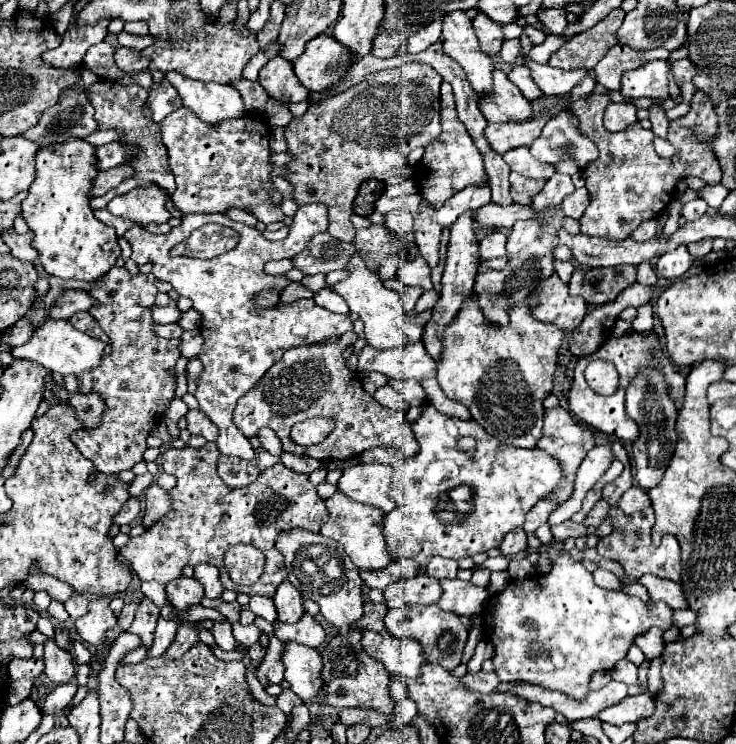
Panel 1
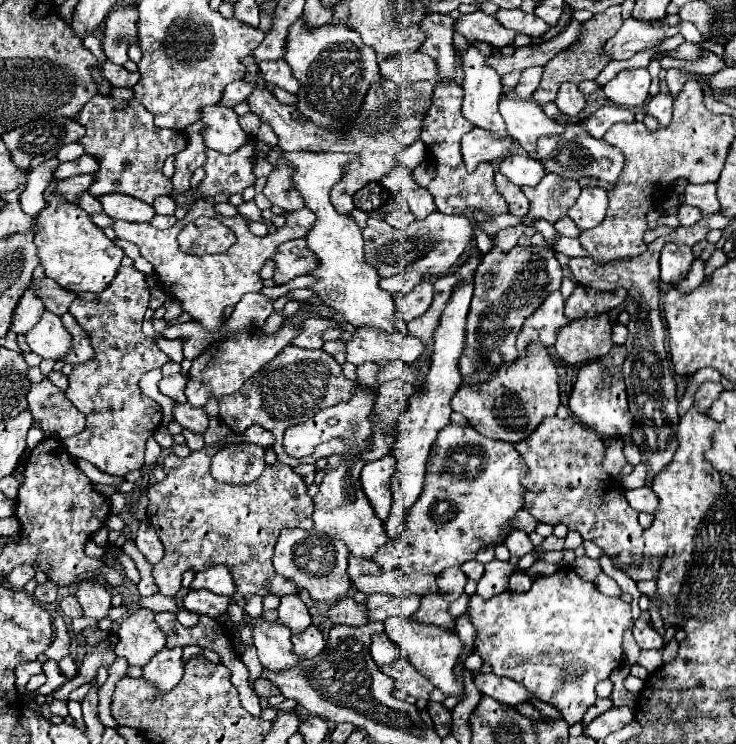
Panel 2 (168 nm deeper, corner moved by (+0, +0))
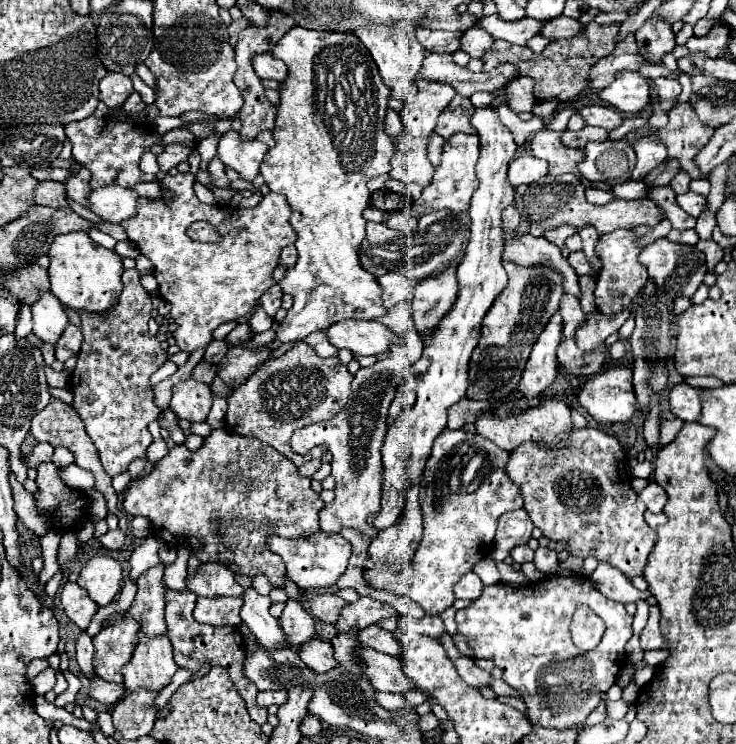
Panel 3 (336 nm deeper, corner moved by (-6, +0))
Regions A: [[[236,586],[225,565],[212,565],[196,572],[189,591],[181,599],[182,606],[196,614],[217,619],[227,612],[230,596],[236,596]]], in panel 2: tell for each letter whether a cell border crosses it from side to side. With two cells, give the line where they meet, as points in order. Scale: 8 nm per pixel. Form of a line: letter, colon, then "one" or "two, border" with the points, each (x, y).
A: two, border (189, 589), (204, 588), (229, 597)

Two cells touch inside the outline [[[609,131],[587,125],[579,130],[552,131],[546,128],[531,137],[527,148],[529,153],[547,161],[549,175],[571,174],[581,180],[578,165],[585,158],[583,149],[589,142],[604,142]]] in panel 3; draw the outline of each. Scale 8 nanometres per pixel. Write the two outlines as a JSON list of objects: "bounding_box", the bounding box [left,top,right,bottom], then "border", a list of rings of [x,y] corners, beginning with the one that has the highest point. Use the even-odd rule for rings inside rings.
[{"bounding_box":[561,125,609,150],"border":[[[587,125],[579,130],[565,130],[561,141],[566,147],[583,150],[589,142],[604,142],[608,139],[609,131],[600,127]]]},{"bounding_box":[527,128,585,180],"border":[[[546,128],[537,131],[531,137],[527,148],[529,153],[547,161],[549,175],[571,174],[581,180],[583,177],[578,170],[578,165],[585,158],[581,149],[571,149],[562,144],[561,131],[547,130]]]}]

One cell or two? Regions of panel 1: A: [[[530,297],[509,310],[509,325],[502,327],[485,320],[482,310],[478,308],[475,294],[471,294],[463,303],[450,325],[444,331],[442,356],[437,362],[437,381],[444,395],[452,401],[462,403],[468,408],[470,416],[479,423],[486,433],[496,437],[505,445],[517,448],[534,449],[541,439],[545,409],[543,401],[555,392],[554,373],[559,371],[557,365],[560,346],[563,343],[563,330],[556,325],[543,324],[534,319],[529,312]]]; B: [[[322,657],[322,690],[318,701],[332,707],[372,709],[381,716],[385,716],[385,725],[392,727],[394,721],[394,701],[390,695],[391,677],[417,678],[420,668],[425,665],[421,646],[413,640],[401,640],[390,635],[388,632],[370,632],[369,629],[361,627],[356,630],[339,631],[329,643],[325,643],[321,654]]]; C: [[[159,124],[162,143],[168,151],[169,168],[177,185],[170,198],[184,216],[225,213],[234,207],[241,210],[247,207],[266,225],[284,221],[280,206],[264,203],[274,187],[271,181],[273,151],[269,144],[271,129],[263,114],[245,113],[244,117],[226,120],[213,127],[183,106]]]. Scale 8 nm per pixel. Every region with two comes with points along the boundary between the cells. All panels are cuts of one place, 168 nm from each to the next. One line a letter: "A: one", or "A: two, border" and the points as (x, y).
A: one
B: two, border (359, 627), (362, 647), (391, 676)
C: one

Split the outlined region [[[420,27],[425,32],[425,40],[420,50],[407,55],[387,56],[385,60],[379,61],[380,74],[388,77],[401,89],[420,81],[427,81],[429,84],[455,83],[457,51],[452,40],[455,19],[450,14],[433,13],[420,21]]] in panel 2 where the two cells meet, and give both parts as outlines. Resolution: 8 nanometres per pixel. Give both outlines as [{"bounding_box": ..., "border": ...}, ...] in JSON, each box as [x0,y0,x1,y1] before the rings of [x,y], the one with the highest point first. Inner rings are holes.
[{"bounding_box":[419,13,457,83],"border":[[[433,13],[420,21],[420,27],[425,32],[425,40],[419,51],[436,62],[445,82],[455,83],[457,51],[452,40],[455,19],[450,14]]]},{"bounding_box":[379,51,445,89],"border":[[[420,51],[407,55],[387,56],[385,60],[379,61],[379,70],[381,75],[388,77],[401,89],[420,81],[427,81],[429,84],[445,82],[440,77],[436,62]]]}]

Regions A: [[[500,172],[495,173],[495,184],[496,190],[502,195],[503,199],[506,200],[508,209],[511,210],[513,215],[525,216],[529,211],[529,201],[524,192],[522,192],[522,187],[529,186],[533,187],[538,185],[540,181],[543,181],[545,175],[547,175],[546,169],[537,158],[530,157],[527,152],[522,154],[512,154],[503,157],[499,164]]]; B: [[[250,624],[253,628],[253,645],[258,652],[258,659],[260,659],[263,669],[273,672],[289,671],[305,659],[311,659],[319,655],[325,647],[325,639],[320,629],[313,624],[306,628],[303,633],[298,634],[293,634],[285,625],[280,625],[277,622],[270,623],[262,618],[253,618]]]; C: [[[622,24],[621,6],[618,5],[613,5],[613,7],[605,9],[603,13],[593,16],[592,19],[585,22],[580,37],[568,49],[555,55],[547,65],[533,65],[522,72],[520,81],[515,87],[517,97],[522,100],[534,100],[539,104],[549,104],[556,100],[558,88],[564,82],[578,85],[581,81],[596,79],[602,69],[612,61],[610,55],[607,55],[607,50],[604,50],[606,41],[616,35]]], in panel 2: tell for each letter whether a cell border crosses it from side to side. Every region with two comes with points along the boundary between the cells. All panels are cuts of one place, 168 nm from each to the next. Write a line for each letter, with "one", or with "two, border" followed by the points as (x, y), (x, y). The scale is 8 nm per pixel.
A: two, border (499, 173), (501, 172), (521, 188)
B: two, border (293, 634), (290, 637), (292, 649), (298, 655), (302, 655), (305, 658)
C: two, border (544, 66), (538, 86), (531, 94), (531, 99)

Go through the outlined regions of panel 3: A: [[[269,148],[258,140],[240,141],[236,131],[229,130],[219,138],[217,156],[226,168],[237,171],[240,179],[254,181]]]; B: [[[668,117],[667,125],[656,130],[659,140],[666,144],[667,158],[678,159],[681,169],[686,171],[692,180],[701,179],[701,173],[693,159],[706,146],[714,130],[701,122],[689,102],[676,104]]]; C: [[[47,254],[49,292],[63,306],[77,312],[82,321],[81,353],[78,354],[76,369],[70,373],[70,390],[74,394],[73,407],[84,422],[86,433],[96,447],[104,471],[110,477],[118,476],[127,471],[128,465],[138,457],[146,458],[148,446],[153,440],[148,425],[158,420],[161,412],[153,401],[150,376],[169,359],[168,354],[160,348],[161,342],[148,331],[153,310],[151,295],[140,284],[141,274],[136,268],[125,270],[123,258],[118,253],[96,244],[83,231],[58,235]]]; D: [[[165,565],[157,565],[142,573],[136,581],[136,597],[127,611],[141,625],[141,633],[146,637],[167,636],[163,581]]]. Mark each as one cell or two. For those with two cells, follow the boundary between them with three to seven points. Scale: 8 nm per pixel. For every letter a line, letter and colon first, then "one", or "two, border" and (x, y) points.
A: one
B: one
C: two, border (125, 270), (120, 278), (122, 290), (110, 310), (78, 313)
D: one

